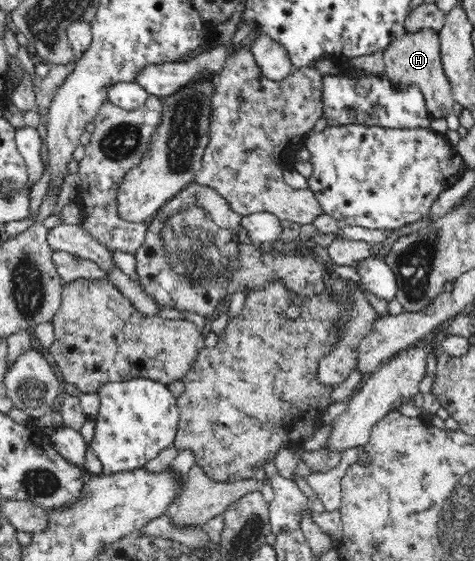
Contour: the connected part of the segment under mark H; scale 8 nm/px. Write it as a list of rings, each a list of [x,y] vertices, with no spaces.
[[[425,29],[416,33],[404,33],[387,45],[383,55],[383,64],[386,78],[392,82],[394,90],[405,90],[413,85],[420,88],[424,102],[426,102],[426,112],[431,119],[446,120],[448,115],[454,112],[452,106],[455,99],[441,63],[439,32]]]

